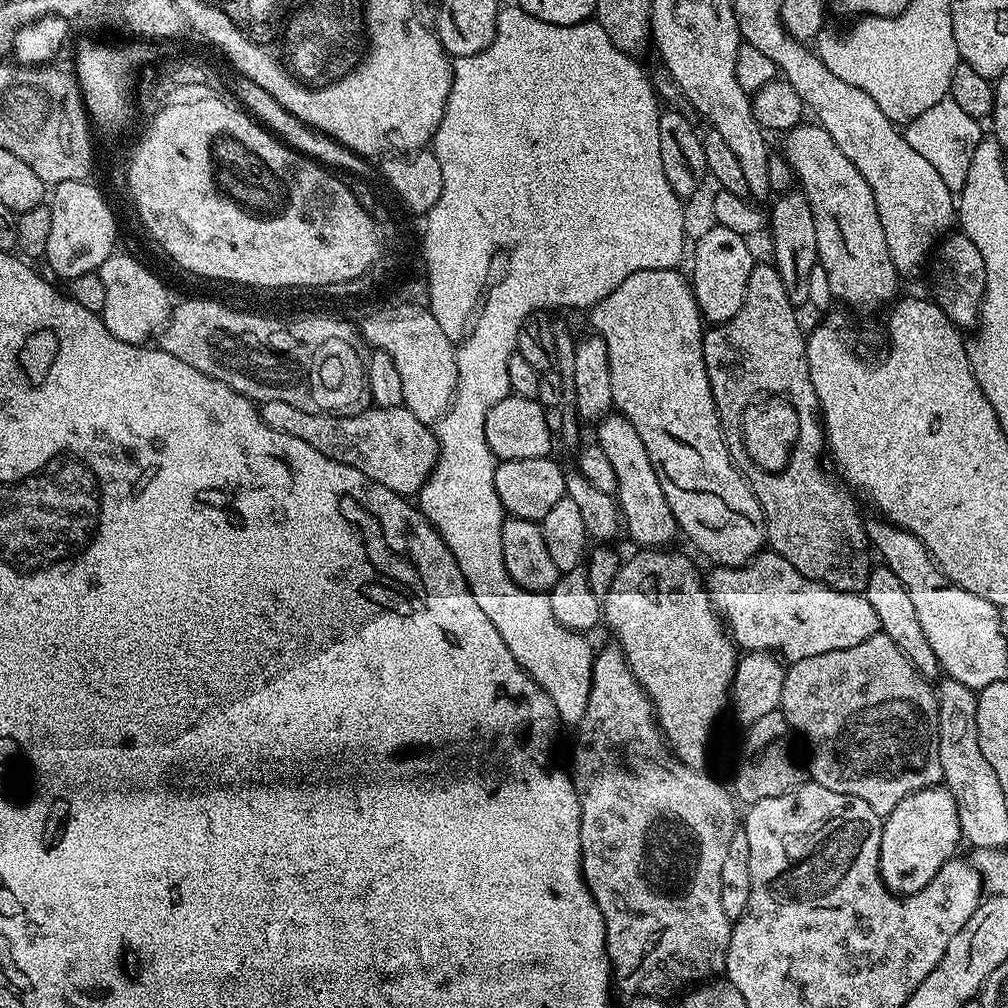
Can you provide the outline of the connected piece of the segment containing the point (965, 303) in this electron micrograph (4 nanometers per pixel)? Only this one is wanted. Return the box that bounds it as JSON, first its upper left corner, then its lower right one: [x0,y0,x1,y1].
[929,232,986,325]

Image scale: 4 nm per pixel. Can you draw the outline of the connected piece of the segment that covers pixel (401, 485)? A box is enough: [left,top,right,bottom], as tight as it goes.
[259,400,440,498]

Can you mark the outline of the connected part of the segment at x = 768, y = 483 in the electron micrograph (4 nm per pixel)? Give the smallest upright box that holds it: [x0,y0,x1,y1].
[704,263,874,593]

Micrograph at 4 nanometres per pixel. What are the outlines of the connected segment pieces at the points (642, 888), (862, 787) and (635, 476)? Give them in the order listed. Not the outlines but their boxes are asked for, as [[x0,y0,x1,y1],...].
[[570,646,738,997],[779,634,944,818],[594,414,678,549]]

